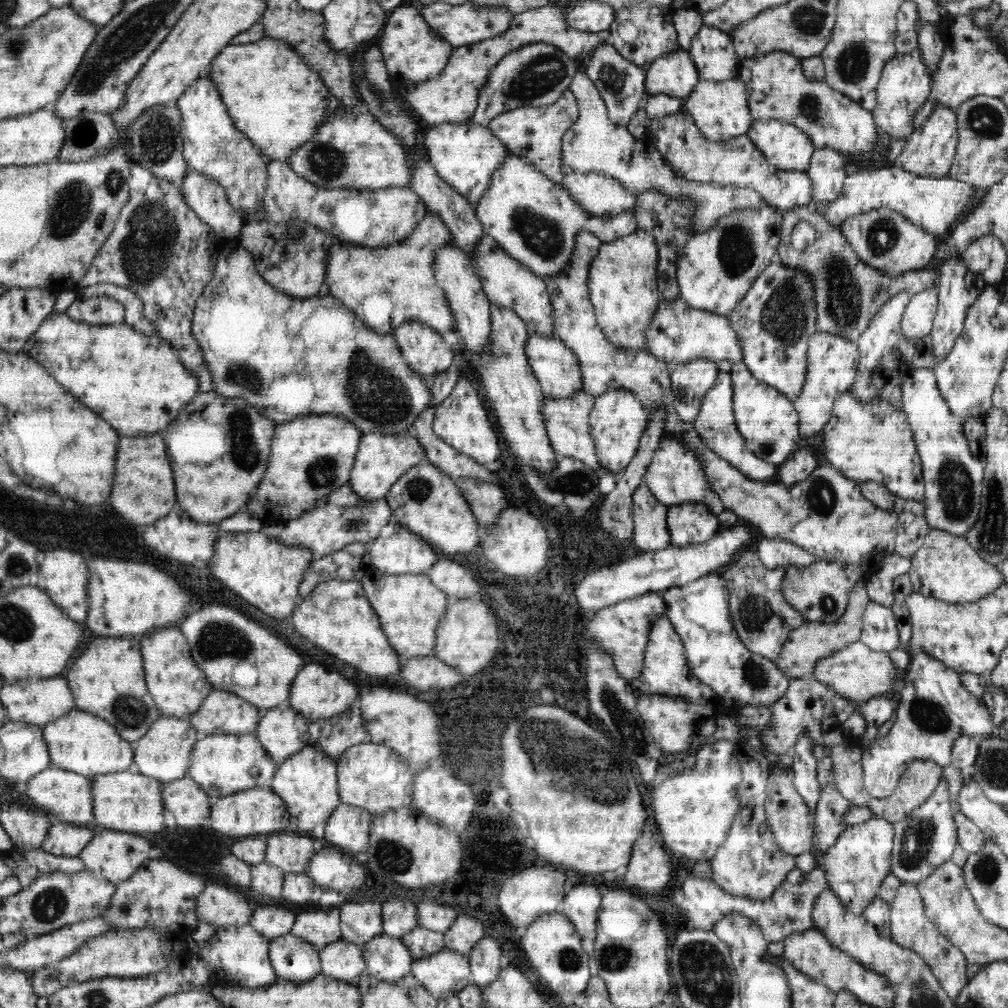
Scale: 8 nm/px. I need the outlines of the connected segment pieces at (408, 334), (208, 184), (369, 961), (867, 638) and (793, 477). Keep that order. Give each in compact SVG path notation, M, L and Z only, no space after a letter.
M411 321L396 328L393 334L408 367L416 375L434 377L453 365L454 351L432 327Z
M186 170L184 180L180 182L184 198L188 206L206 223L211 226L223 238L236 240L241 232L241 228L246 223L238 211L232 207L228 201L228 195L224 187L219 186L216 181L205 177L194 170Z
M380 934L361 947L366 974L390 983L411 974L414 960L401 938Z
M872 600L866 604L860 641L871 649L888 653L902 648L891 607L882 606Z
M805 448L796 450L790 461L786 460L778 466L776 480L784 486L794 486L794 484L806 480L812 471L820 466L820 458L821 456L814 450L813 452L805 450Z

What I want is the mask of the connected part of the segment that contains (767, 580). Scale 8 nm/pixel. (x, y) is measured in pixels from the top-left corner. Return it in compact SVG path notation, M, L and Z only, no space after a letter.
M751 547L738 554L736 559L719 573L728 586L731 621L740 640L752 653L771 661L776 660L789 632L805 620L800 612L787 603L782 594L785 568L766 569L757 552Z

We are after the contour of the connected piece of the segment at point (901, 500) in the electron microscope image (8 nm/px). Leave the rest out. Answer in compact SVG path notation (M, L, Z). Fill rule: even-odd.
M895 495L893 508L898 515L894 552L912 558L932 529L925 517L925 503Z

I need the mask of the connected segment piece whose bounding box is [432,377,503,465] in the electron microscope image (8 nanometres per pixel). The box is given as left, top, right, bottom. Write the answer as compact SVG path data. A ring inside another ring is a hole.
M460 377L456 381L448 398L437 406L432 428L441 440L481 465L497 460L503 446L503 442L494 432L494 426L488 418L488 412L482 405L480 396L476 393L472 382L465 377Z

